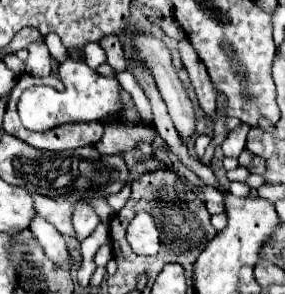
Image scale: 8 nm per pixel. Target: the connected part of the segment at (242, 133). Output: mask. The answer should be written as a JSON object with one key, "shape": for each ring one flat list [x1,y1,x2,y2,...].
{"shape":[[241,124,239,128,235,128,231,132,231,136,221,144,221,149,225,156,233,156,237,158,239,152,245,148,245,138,247,138,247,132,251,130,249,124]]}

